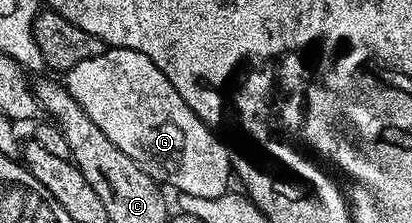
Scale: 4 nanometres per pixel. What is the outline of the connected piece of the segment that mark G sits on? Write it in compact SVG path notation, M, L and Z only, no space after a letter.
M108 47L97 58L73 66L65 74L65 83L77 106L97 122L105 138L117 150L125 150L156 184L193 194L193 198L217 198L229 191L227 183L233 180L229 148L215 137L216 129L193 114L169 78L145 54Z

